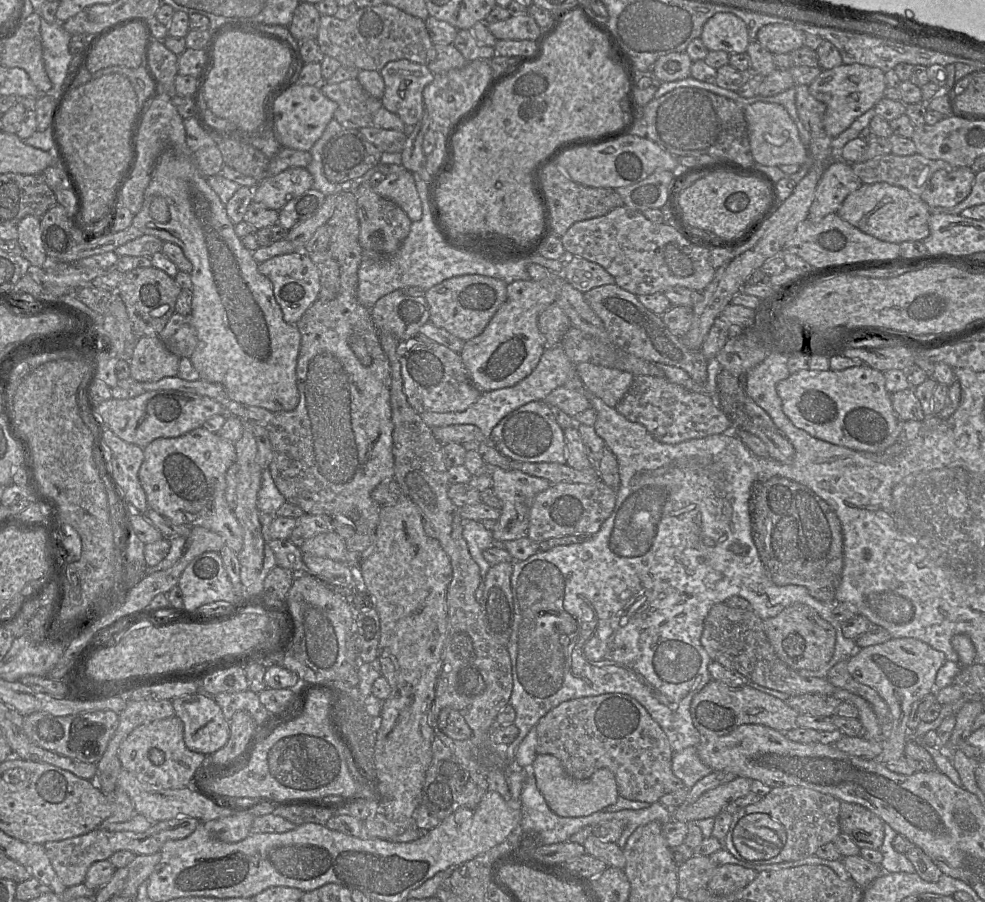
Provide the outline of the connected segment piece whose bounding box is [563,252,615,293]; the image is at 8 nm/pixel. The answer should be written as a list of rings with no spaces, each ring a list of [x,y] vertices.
[[[567,252],[563,277],[582,293],[595,287],[615,283],[614,277],[601,265],[578,256],[567,256]]]

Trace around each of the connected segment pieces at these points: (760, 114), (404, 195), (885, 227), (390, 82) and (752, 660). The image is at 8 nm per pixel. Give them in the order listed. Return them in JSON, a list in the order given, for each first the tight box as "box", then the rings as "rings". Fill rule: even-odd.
[{"box":[745,101,808,166],"rings":[[[758,101],[745,106],[751,152],[755,163],[764,166],[803,165],[808,161],[808,149],[803,144],[798,126],[784,106]]]},{"box":[373,169,422,222],"rings":[[[405,169],[400,173],[389,174],[373,189],[378,195],[400,206],[412,222],[421,220],[422,202],[412,172]]]},{"box":[837,183,930,244],"rings":[[[887,183],[862,184],[846,197],[837,213],[843,220],[881,241],[896,244],[923,241],[930,233],[930,207],[906,189]]]},{"box":[380,59,434,126],"rings":[[[407,59],[391,61],[380,71],[385,91],[383,106],[398,115],[406,126],[415,126],[424,112],[423,91],[434,73],[425,64]]]},{"box":[701,604,837,696],"rings":[[[715,604],[709,611],[701,636],[701,644],[713,662],[737,671],[750,681],[789,696],[804,694],[833,695],[837,689],[827,678],[803,677],[786,665],[775,653],[761,620],[751,609]]]}]

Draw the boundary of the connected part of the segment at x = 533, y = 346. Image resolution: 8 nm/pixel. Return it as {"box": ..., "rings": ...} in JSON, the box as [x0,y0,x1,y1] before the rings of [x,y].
{"box":[459,280,554,392],"rings":[[[518,280],[507,284],[506,300],[484,330],[465,341],[459,353],[472,384],[481,392],[510,387],[528,376],[545,350],[538,317],[554,301],[554,295],[537,281]]]}

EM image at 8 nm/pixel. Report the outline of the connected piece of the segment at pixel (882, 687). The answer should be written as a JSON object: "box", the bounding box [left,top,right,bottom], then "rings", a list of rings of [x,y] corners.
{"box":[847,638,946,764],"rings":[[[893,638],[884,643],[855,650],[847,660],[850,675],[859,683],[873,688],[887,703],[892,724],[881,740],[882,751],[874,760],[886,764],[905,756],[905,744],[909,738],[908,718],[912,704],[934,691],[936,674],[946,661],[945,654],[915,638]]]}

